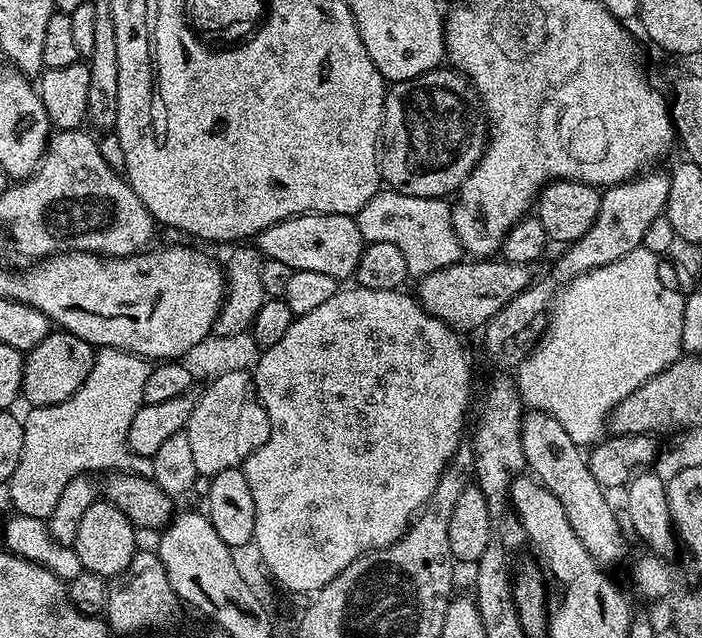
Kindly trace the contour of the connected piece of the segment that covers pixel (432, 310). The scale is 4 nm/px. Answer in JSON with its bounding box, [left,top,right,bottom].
[414,258,534,334]

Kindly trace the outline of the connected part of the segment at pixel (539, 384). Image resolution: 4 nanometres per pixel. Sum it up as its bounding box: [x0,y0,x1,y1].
[514,246,684,446]

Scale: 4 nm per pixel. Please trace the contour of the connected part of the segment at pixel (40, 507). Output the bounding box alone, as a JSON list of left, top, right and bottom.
[6,348,153,521]

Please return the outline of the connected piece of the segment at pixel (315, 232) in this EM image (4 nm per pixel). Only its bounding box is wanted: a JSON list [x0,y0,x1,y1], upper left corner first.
[258,214,365,282]

